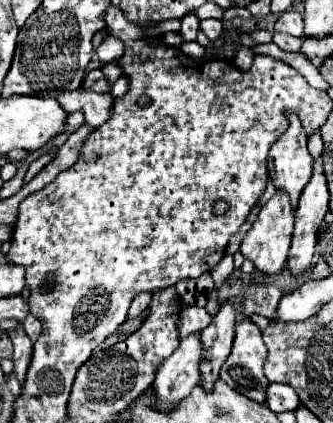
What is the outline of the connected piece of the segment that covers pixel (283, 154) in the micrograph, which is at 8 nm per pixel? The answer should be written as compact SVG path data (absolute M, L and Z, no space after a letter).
M288 114L288 130L274 142L268 156L268 160L272 158L272 164L268 164L270 178L276 188L290 194L294 208L304 186L308 184L308 178L312 176L314 158L306 148L306 138L308 136L304 134L300 120L294 114Z

